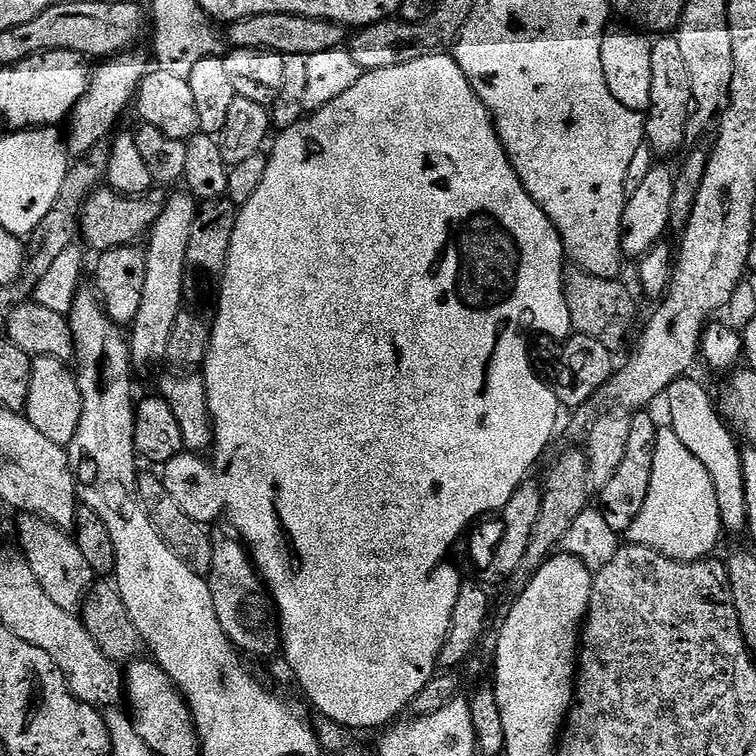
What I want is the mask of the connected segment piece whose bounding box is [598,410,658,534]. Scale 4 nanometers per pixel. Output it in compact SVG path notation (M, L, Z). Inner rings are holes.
M641 410L630 419L630 438L626 442L626 458L622 458L622 466L606 486L599 489L599 512L606 518L610 530L617 534L627 533L631 528L634 518L642 514L642 506L646 506L646 494L650 490L650 474L654 466L654 450L656 449L656 430L658 421L651 416L651 411Z

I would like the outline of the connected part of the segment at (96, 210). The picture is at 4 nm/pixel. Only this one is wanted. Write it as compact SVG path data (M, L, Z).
M100 186L84 204L80 215L79 235L84 235L85 242L96 248L97 253L135 245L151 233L154 222L158 222L168 198L169 193L160 186L154 186L142 196L123 196L113 188Z

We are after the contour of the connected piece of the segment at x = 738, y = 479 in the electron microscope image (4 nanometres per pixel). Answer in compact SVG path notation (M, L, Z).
M693 378L674 381L668 387L666 401L668 412L672 415L670 426L678 438L682 438L682 446L706 466L710 474L710 482L714 482L714 494L718 498L720 523L723 531L743 533L748 526L746 514L746 490L742 482L742 462L737 437L718 411L717 401L698 381Z

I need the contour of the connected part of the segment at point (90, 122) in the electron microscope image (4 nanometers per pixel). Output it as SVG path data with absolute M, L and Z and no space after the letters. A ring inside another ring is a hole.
M137 50L122 52L118 56L105 59L95 65L91 73L86 94L74 106L72 115L67 121L68 136L66 132L66 147L69 153L85 154L99 144L105 143L106 137L113 133L117 127L116 120L135 101L136 91L140 89L140 83L150 71L150 64L144 61L144 56Z

